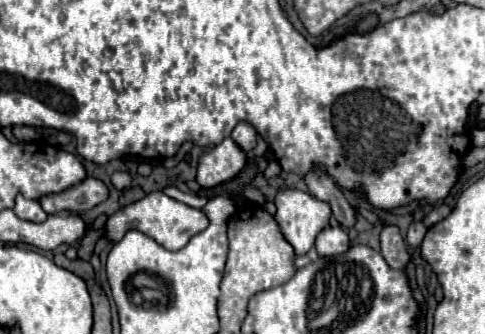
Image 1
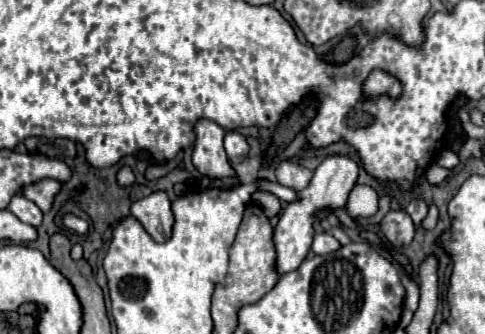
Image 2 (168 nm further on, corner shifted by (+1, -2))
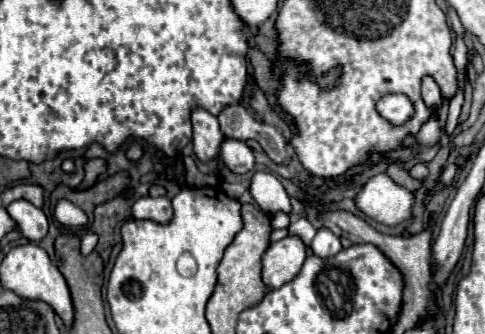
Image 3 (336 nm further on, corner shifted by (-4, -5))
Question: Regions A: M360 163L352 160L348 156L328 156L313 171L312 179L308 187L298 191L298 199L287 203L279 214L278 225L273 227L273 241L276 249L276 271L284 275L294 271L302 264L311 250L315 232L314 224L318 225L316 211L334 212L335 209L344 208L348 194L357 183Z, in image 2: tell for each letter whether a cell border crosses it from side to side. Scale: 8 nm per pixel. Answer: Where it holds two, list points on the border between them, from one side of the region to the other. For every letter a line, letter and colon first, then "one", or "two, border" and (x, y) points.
A: one

